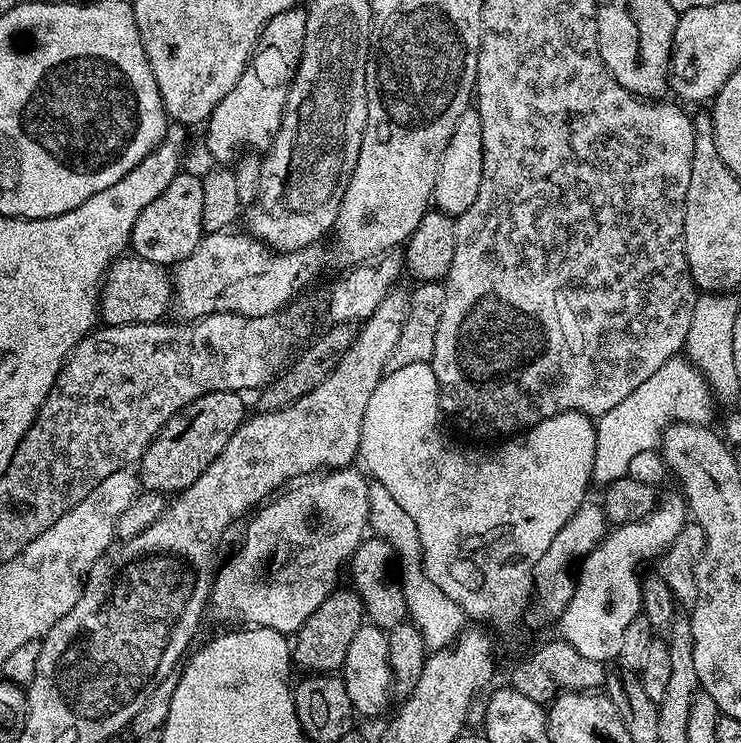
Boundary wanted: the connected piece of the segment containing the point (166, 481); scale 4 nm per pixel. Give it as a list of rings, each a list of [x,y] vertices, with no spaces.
[[[211,391],[169,418],[141,456],[141,485],[147,491],[165,494],[189,488],[222,452],[222,447],[226,446],[238,426],[244,423],[248,410],[243,400],[243,395],[238,392]]]

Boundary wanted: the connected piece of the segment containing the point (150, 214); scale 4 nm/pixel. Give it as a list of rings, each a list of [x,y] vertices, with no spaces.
[[[181,170],[176,177],[138,214],[138,222],[134,222],[130,248],[133,253],[146,258],[155,264],[175,266],[182,263],[198,246],[198,242],[206,235],[202,224],[202,190],[203,182],[199,175]]]

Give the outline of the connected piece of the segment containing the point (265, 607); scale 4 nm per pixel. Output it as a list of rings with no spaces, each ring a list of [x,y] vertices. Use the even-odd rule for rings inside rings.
[[[334,468],[300,476],[251,513],[252,521],[248,524],[244,545],[225,564],[223,561],[215,573],[210,597],[211,615],[213,612],[222,620],[241,620],[239,623],[244,626],[273,628],[285,634],[295,634],[301,628],[306,618],[322,606],[329,591],[337,587],[336,575],[340,567],[351,561],[354,550],[369,531],[370,480],[357,468]]]

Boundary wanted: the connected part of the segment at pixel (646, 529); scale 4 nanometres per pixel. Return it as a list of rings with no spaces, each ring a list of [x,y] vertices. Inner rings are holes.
[[[683,495],[668,496],[665,500],[663,497],[647,518],[613,527],[604,541],[584,557],[575,577],[574,594],[558,617],[559,635],[570,646],[574,646],[578,654],[586,654],[586,658],[605,662],[615,661],[619,657],[622,634],[626,634],[626,626],[630,626],[630,622],[642,612],[640,563],[651,556],[663,556],[664,549],[670,547],[678,538],[689,516]]]

